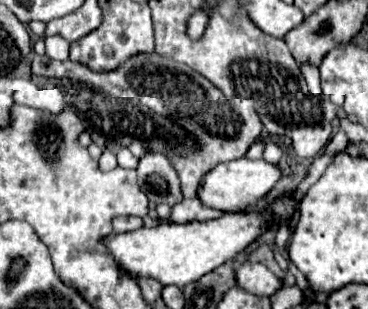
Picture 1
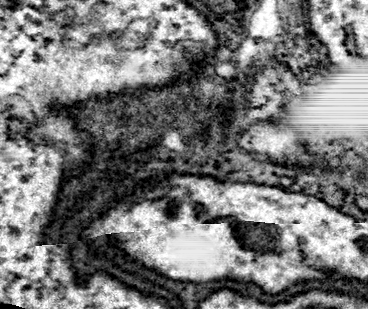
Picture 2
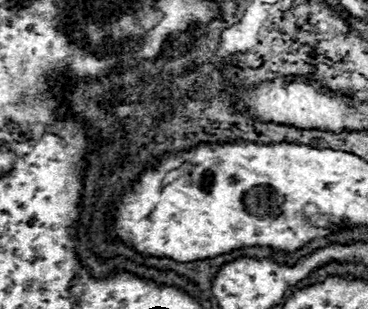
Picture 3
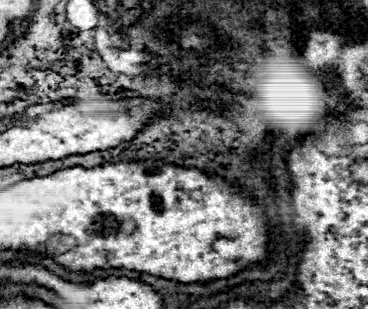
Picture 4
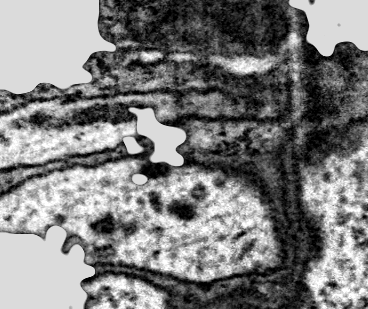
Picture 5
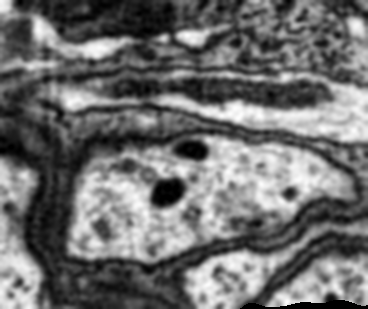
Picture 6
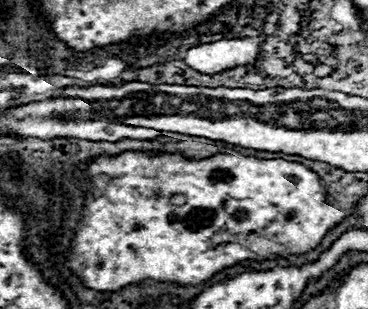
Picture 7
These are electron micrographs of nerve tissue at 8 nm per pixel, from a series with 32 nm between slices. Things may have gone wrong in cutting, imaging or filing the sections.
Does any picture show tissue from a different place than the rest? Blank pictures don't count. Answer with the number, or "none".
1

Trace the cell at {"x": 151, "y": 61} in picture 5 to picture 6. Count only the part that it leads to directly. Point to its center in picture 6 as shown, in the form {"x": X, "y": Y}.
{"x": 196, "y": 39}

